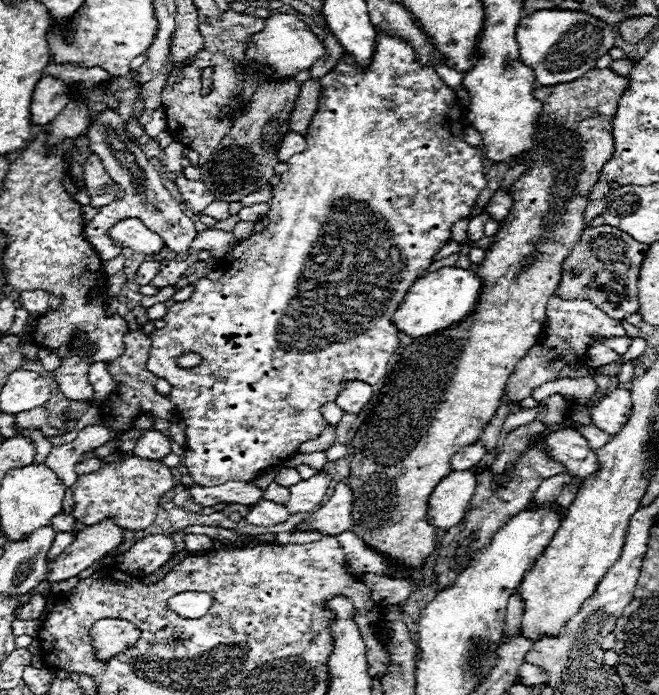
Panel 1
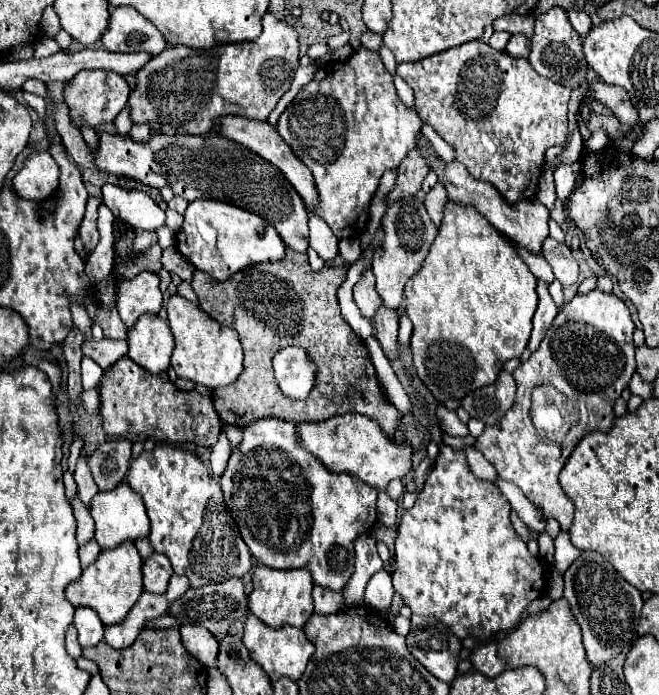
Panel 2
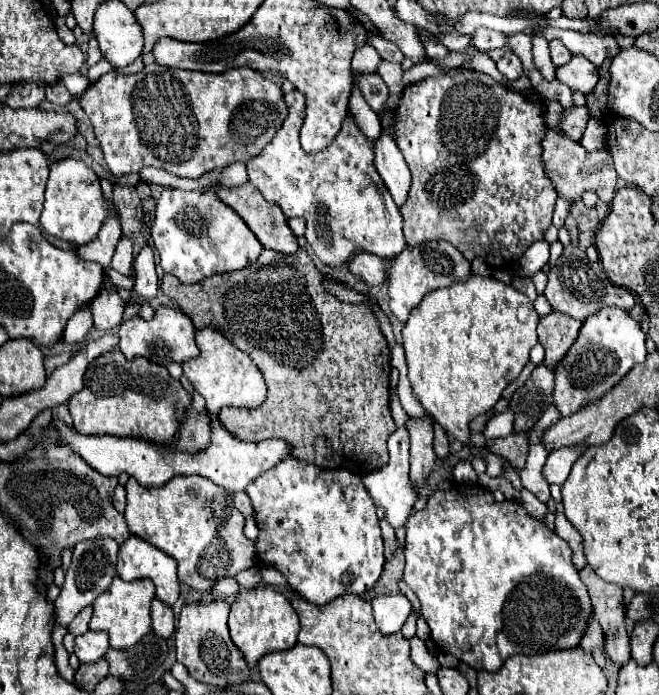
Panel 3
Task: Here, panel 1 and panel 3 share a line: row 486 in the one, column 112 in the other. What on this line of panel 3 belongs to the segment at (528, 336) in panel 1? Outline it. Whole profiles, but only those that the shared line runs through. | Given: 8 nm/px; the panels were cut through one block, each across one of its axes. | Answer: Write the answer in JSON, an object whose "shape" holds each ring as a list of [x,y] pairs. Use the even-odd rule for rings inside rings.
{"shape":[[[112,350],[96,358],[84,376],[84,388],[70,398],[70,414],[74,428],[82,434],[142,436],[158,444],[174,442],[182,412],[192,404],[192,396],[174,380],[168,370],[146,358],[126,360],[120,350]]]}

